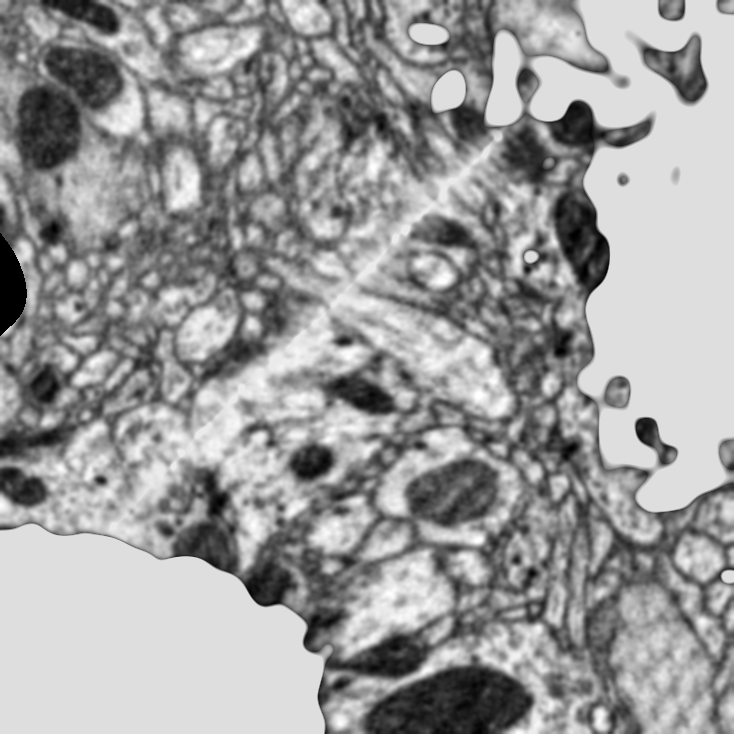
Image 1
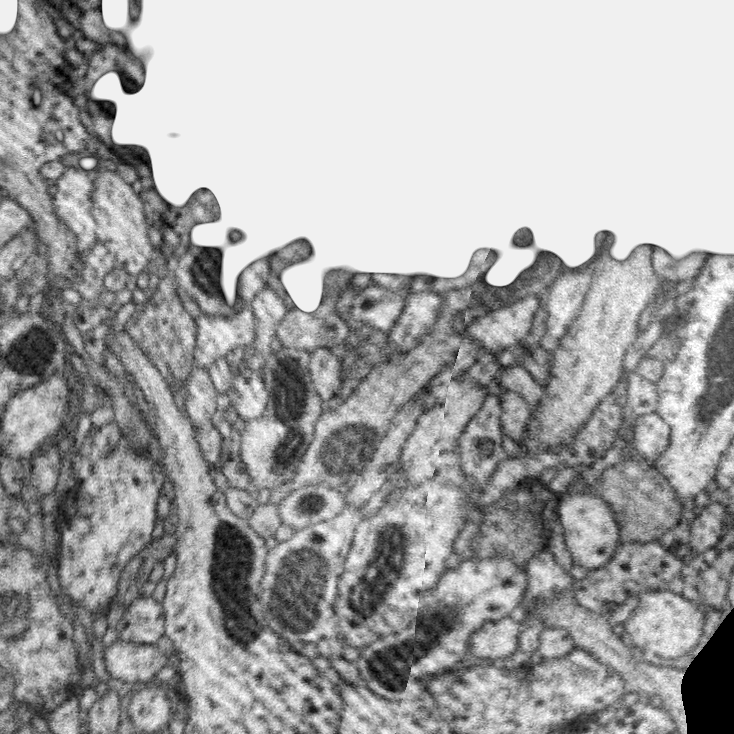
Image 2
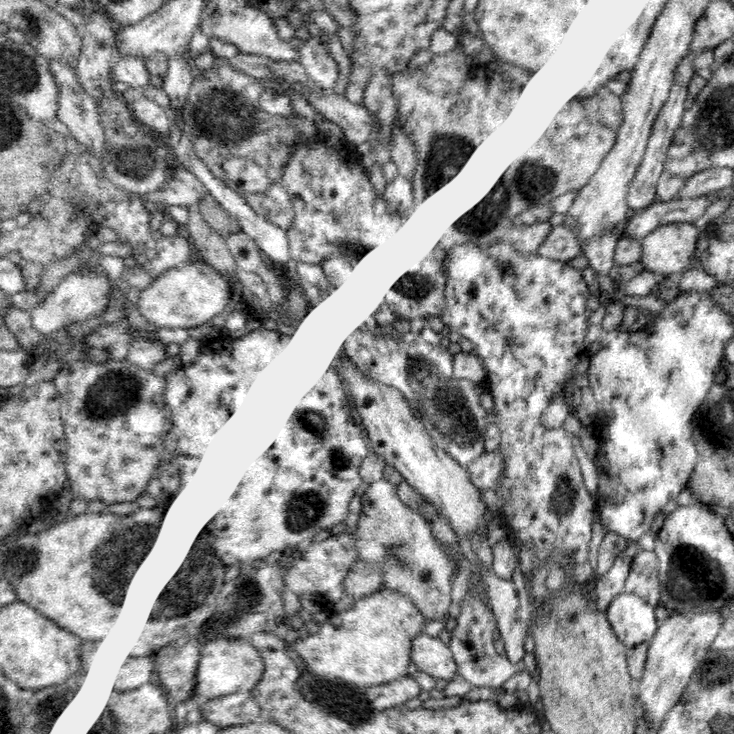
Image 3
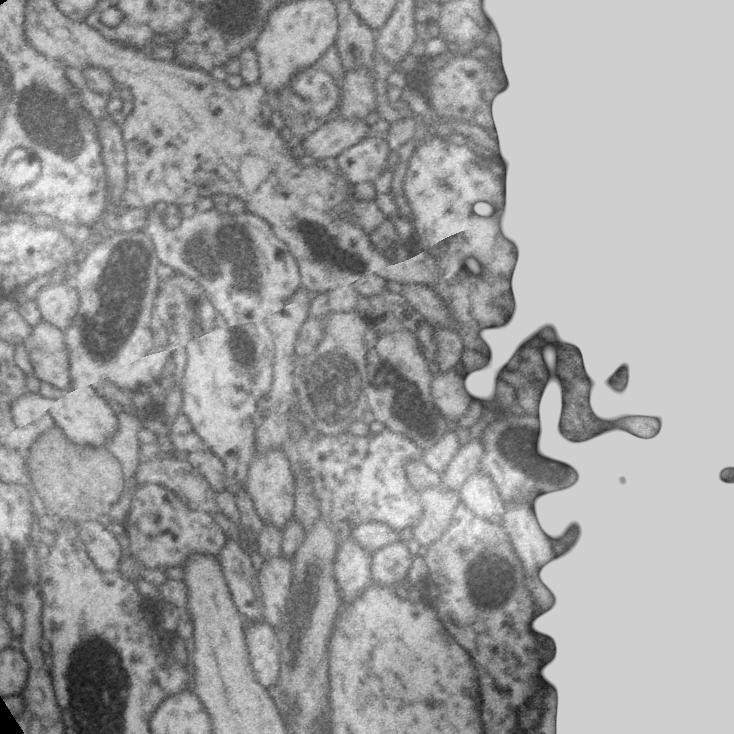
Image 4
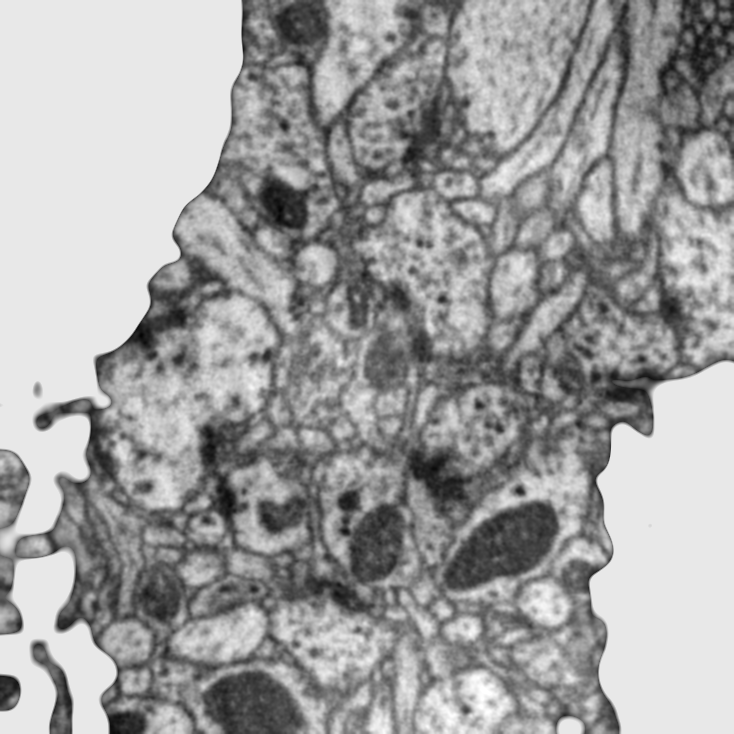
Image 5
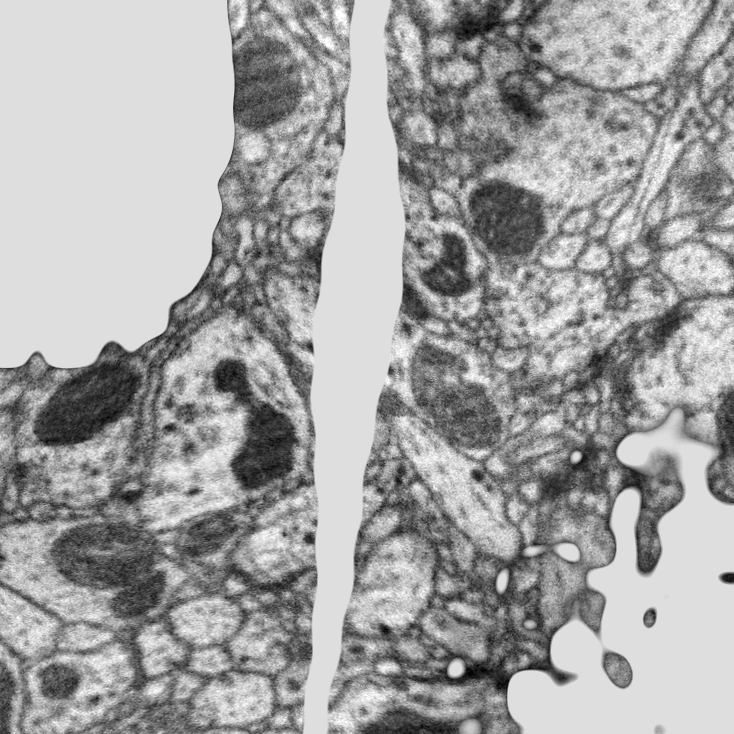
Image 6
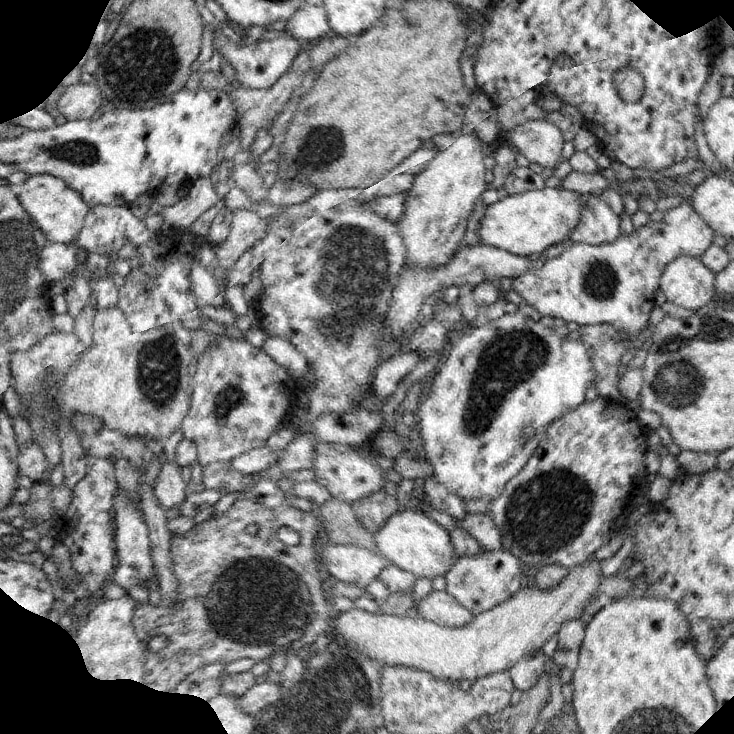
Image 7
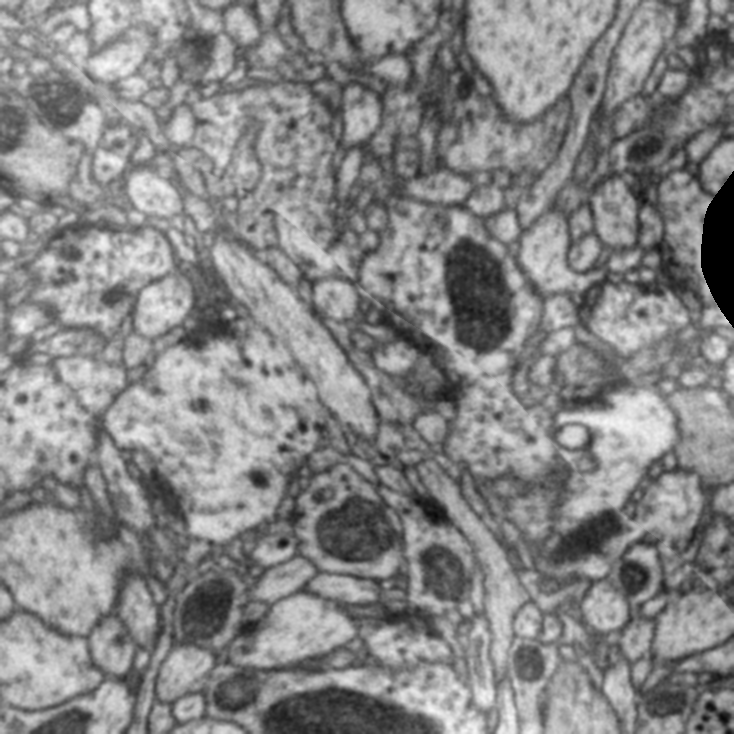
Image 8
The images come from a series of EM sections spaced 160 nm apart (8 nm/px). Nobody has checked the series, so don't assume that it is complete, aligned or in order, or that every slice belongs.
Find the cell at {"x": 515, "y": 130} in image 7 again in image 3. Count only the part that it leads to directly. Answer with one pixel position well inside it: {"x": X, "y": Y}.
{"x": 432, "y": 657}

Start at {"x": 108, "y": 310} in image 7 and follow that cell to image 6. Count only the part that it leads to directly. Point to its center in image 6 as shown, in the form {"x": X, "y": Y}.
{"x": 562, "y": 253}

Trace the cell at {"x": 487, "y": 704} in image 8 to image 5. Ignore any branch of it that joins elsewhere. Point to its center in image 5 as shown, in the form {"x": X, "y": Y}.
{"x": 380, "y": 726}

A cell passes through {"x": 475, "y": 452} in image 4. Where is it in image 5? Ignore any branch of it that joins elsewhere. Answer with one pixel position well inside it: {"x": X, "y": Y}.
{"x": 376, "y": 191}

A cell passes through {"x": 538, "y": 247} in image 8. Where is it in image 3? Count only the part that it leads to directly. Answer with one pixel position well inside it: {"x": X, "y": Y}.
{"x": 601, "y": 206}

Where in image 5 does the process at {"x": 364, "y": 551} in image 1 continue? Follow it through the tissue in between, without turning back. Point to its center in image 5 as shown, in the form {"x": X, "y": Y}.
{"x": 197, "y": 569}

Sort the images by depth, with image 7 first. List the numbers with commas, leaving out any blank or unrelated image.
7, 6, 3, 1, 8, 5, 4, 2

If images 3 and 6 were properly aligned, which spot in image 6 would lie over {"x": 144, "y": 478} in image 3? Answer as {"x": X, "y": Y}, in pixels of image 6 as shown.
{"x": 82, "y": 485}

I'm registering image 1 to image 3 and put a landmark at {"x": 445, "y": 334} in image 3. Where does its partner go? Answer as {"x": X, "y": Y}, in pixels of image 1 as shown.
{"x": 531, "y": 287}

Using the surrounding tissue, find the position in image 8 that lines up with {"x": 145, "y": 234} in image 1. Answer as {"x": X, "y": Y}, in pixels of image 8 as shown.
{"x": 113, "y": 201}

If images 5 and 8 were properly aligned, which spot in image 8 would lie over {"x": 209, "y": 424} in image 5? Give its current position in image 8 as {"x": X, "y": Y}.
{"x": 265, "y": 450}

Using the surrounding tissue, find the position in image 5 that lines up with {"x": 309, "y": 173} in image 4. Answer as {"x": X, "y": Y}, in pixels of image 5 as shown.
{"x": 251, "y": 544}

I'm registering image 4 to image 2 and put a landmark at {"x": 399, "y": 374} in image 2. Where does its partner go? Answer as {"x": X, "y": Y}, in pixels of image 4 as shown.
{"x": 339, "y": 482}

